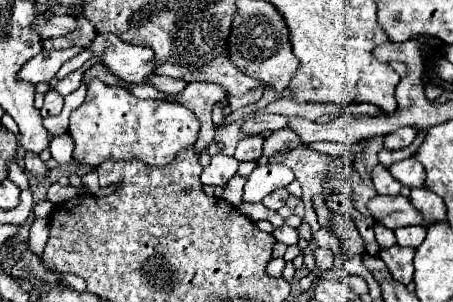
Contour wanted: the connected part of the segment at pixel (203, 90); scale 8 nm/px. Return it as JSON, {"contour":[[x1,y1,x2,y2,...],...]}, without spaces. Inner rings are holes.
{"contour":[[189,84,181,94,177,94,177,100,193,110,201,122,201,134,195,146,203,152,213,142,215,126,211,122,211,108,227,98,227,90,223,90,217,84]]}

